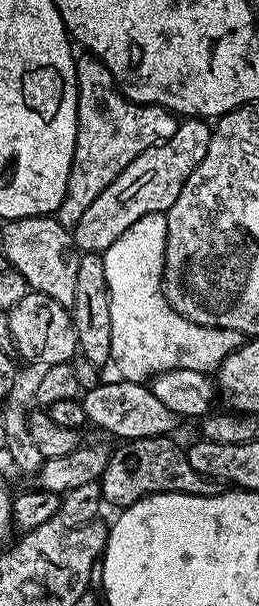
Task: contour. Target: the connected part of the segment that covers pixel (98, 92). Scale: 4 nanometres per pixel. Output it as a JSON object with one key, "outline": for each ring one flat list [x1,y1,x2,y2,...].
{"outline":[[84,56,84,59,81,57,77,61,76,87,78,116,74,160,70,168,70,180,66,184,66,196,54,215,69,228,75,228,78,220,82,220,82,212,86,212,86,208,98,200,101,192,139,154,174,136,178,125,177,115,165,106,143,106,141,102,132,102,127,98,99,58]]}

